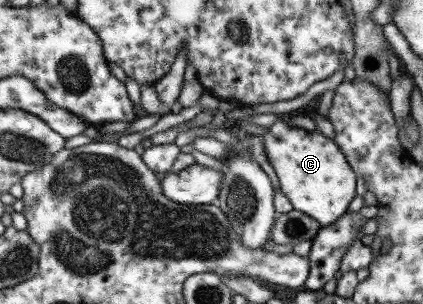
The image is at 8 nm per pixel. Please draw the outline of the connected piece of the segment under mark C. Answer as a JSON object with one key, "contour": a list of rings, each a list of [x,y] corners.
{"contour":[[[276,115],[276,122],[272,123],[266,131],[260,135],[264,153],[268,163],[274,169],[279,179],[279,188],[292,205],[292,209],[301,211],[316,220],[320,226],[328,226],[336,221],[347,209],[350,200],[355,196],[355,174],[348,167],[344,155],[336,149],[334,141],[324,136],[319,131],[314,133],[302,128],[291,128]]]}

